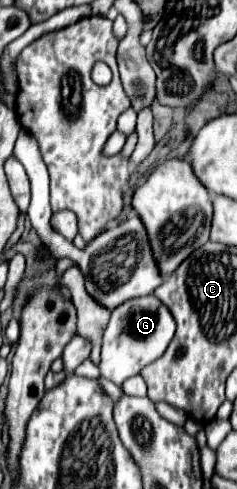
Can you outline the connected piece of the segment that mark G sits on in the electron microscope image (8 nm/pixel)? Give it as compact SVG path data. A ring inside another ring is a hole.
M153 294L119 304L119 308L111 312L107 326L103 328L101 362L99 362L101 376L121 386L127 378L139 374L147 364L163 356L173 334L175 334L175 320L171 312L159 300L155 300Z

